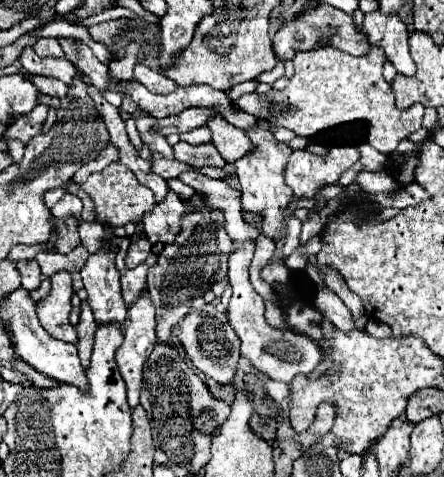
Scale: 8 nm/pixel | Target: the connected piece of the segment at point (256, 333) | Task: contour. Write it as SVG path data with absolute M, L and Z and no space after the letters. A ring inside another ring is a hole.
M188 170L188 172L182 172L178 176L178 180L182 180L184 184L192 186L196 192L202 192L206 194L206 204L212 206L212 208L218 208L224 212L226 216L226 232L232 236L232 240L238 242L238 250L230 256L228 264L230 264L230 270L228 270L228 280L232 284L232 298L230 298L230 304L228 304L228 322L230 326L234 328L236 336L240 338L240 356L250 360L250 364L266 374L268 378L272 380L282 380L282 382L290 382L296 374L308 374L312 372L318 362L320 362L320 346L316 346L308 336L304 334L298 334L294 330L286 330L286 328L272 328L264 316L264 300L262 296L252 288L250 280L248 280L248 266L250 266L250 260L254 256L254 240L256 236L260 234L254 226L246 224L242 220L242 204L240 204L240 194L236 190L232 190L226 182L222 180L212 180L196 170Z

